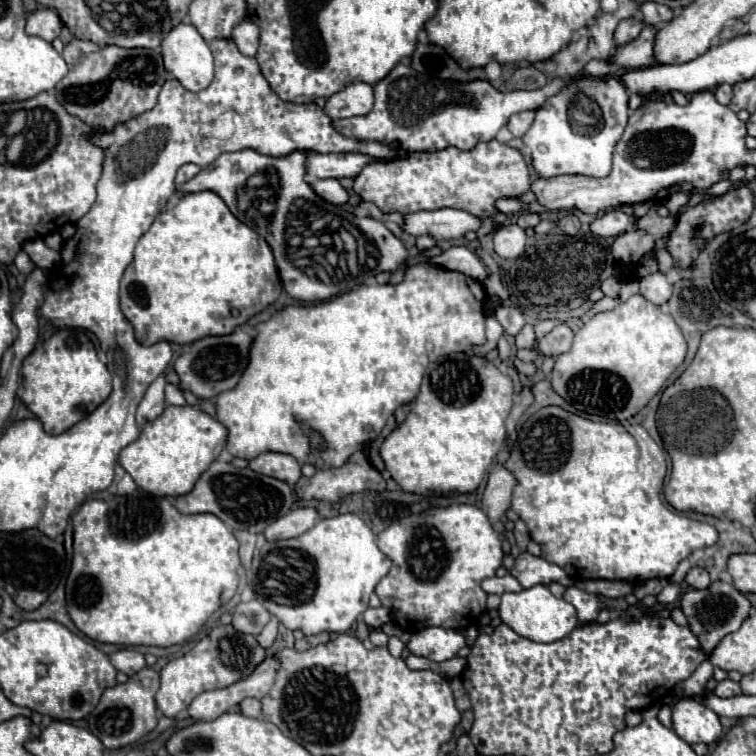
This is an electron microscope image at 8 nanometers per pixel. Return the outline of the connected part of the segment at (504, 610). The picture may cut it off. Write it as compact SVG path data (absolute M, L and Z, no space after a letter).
M537 584L533 588L521 590L517 594L505 592L501 596L501 606L499 606L499 616L501 620L515 630L519 636L529 638L533 642L555 642L567 636L575 626L577 626L577 610L573 604L565 602L563 598L557 598L549 592L547 586Z

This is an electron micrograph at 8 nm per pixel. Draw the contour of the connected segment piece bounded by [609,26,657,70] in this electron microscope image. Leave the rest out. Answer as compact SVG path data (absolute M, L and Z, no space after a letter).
M645 26L639 34L637 40L617 46L615 54L609 56L609 62L613 62L619 68L645 68L653 64L653 40L655 40L655 32L657 28L653 26Z

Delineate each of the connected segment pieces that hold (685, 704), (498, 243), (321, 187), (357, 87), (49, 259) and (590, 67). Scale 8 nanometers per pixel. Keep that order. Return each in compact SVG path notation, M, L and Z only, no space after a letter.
M683 698L673 706L673 730L689 744L703 742L707 746L719 742L723 734L719 716L695 698Z
M517 224L501 226L495 232L495 252L501 258L517 258L525 250L525 230Z
M333 178L329 180L315 180L311 184L317 196L321 196L329 204L345 204L347 202L347 190Z
M355 82L335 92L327 100L323 110L331 120L341 120L369 114L371 108L373 108L373 86L365 82Z
M29 240L29 244L25 244L23 248L29 258L39 266L39 268L53 268L61 262L61 254L57 250L51 250L45 246L43 240Z
M591 60L591 62L585 66L583 76L589 76L589 78L607 76L607 74L609 74L609 68L611 68L611 64L609 64L607 60Z

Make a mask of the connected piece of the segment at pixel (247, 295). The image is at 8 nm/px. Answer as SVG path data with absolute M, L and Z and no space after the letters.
M195 192L173 200L135 246L135 258L121 278L121 310L143 346L157 342L193 344L205 336L225 336L265 310L281 294L281 278L265 238L239 222L215 192Z

